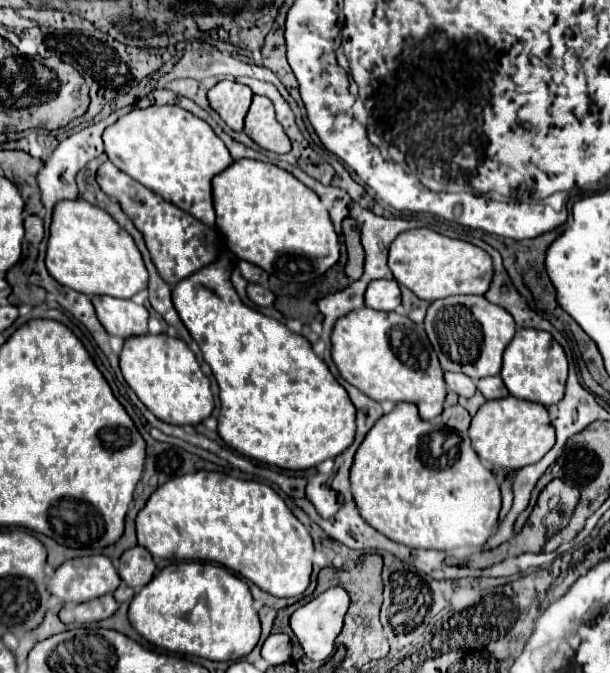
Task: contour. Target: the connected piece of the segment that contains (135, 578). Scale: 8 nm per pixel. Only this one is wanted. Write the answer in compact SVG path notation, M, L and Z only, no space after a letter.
M140 545L124 551L120 557L118 573L122 581L134 589L140 589L146 583L150 583L150 579L154 577L154 571L156 571L156 565L152 561L152 555L148 553L148 549Z

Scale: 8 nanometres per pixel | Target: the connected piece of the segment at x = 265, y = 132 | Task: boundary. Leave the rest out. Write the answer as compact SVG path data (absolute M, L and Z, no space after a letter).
M254 95L250 111L246 115L244 133L266 151L274 151L274 153L290 151L290 139L284 133L282 125L276 121L274 105L266 97Z

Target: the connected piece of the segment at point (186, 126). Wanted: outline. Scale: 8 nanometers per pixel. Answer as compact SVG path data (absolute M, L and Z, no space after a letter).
M178 105L134 109L104 131L104 149L108 159L134 181L202 223L214 223L212 177L230 167L234 159L204 119L194 117Z

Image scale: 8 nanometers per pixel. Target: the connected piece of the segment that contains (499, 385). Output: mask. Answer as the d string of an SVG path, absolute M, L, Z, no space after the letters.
M496 375L496 377L484 377L484 379L476 381L476 387L478 387L478 391L480 391L486 399L500 399L500 397L510 395L500 375Z

